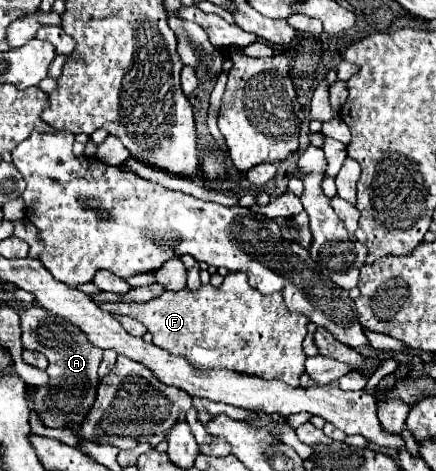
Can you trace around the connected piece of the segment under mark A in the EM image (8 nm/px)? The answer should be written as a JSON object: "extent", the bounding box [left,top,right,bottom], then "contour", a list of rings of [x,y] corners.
{"extent":[20,307,102,429],"contour":[[[28,307],[20,313],[20,327],[22,327],[22,343],[30,351],[40,351],[50,361],[48,375],[50,383],[36,389],[36,409],[40,409],[40,419],[46,427],[72,427],[76,429],[88,409],[94,403],[92,393],[98,387],[98,365],[102,359],[102,351],[94,347],[88,337],[76,327],[70,325],[62,317],[54,317],[46,313],[42,307]]]}

